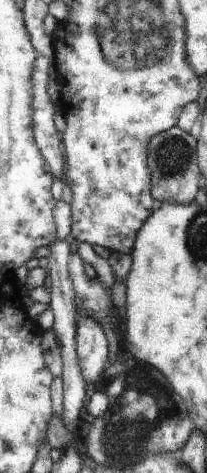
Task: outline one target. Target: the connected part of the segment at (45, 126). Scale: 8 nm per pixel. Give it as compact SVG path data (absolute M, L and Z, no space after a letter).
M39 56L32 73L33 131L37 147L43 159L49 164L49 172L53 177L63 179L66 164L64 145L61 133L54 124L55 107L48 96L49 71L49 61Z

